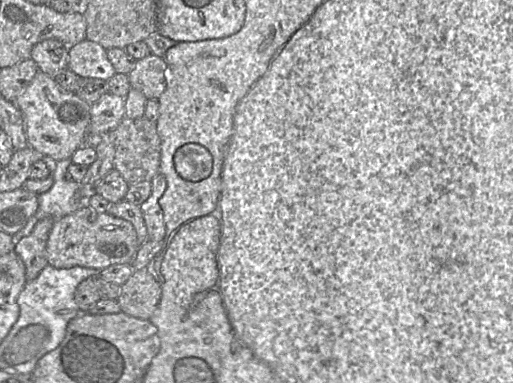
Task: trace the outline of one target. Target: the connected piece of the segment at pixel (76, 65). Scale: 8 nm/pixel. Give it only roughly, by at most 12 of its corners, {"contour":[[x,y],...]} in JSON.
{"contour":[[87,38],[69,47],[67,68],[106,81],[107,50]]}

